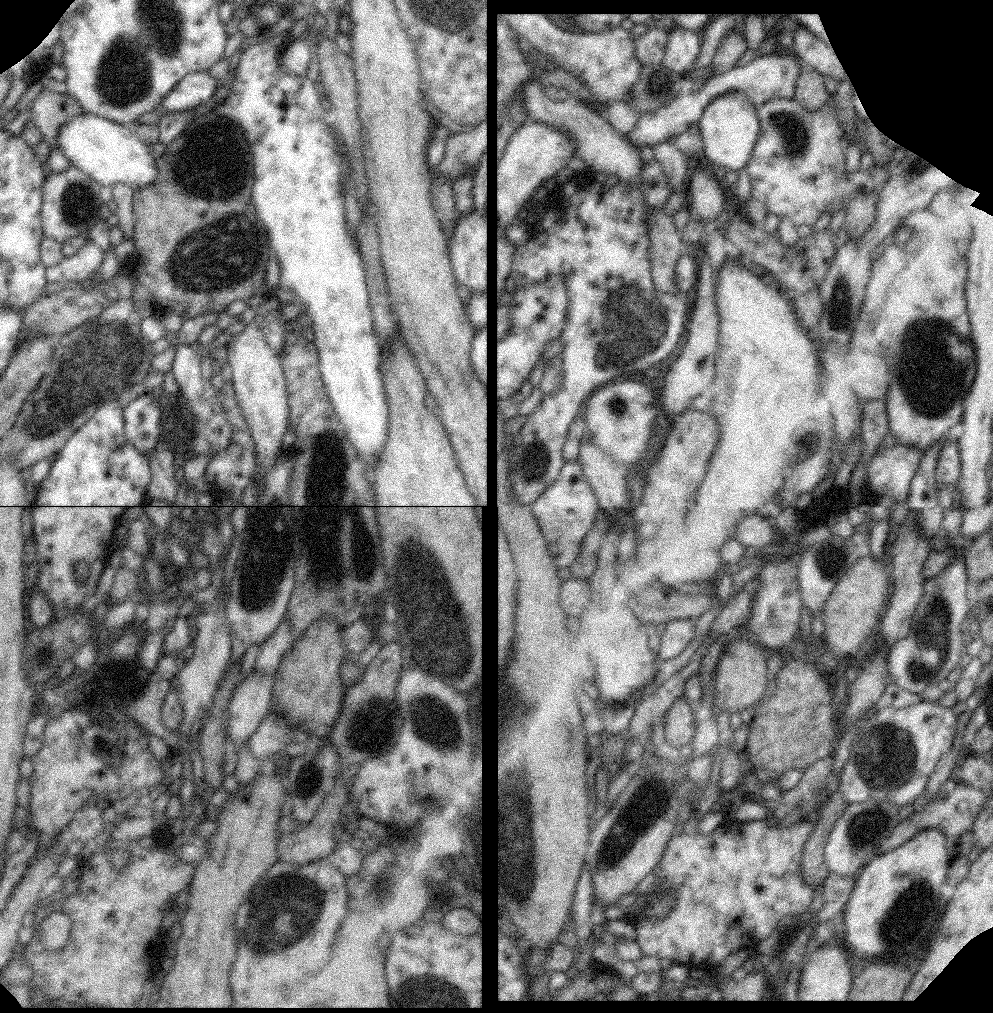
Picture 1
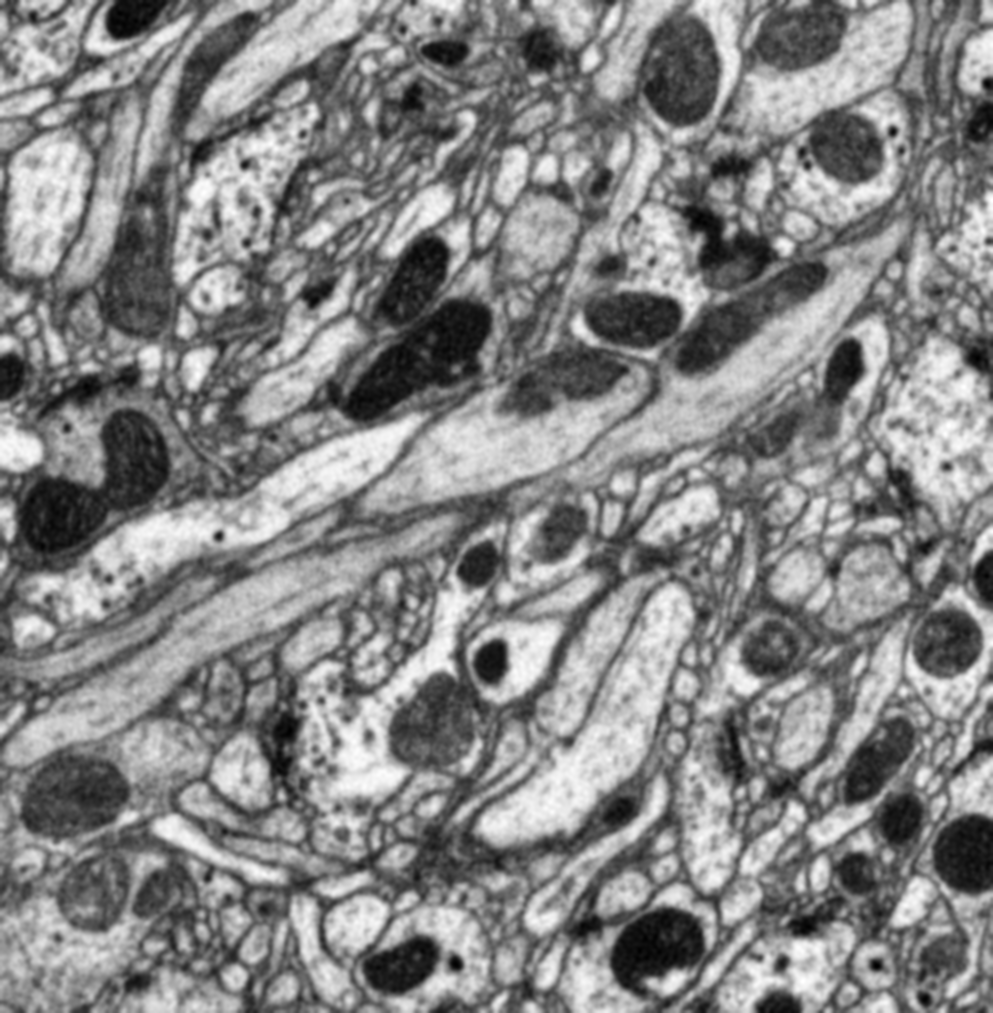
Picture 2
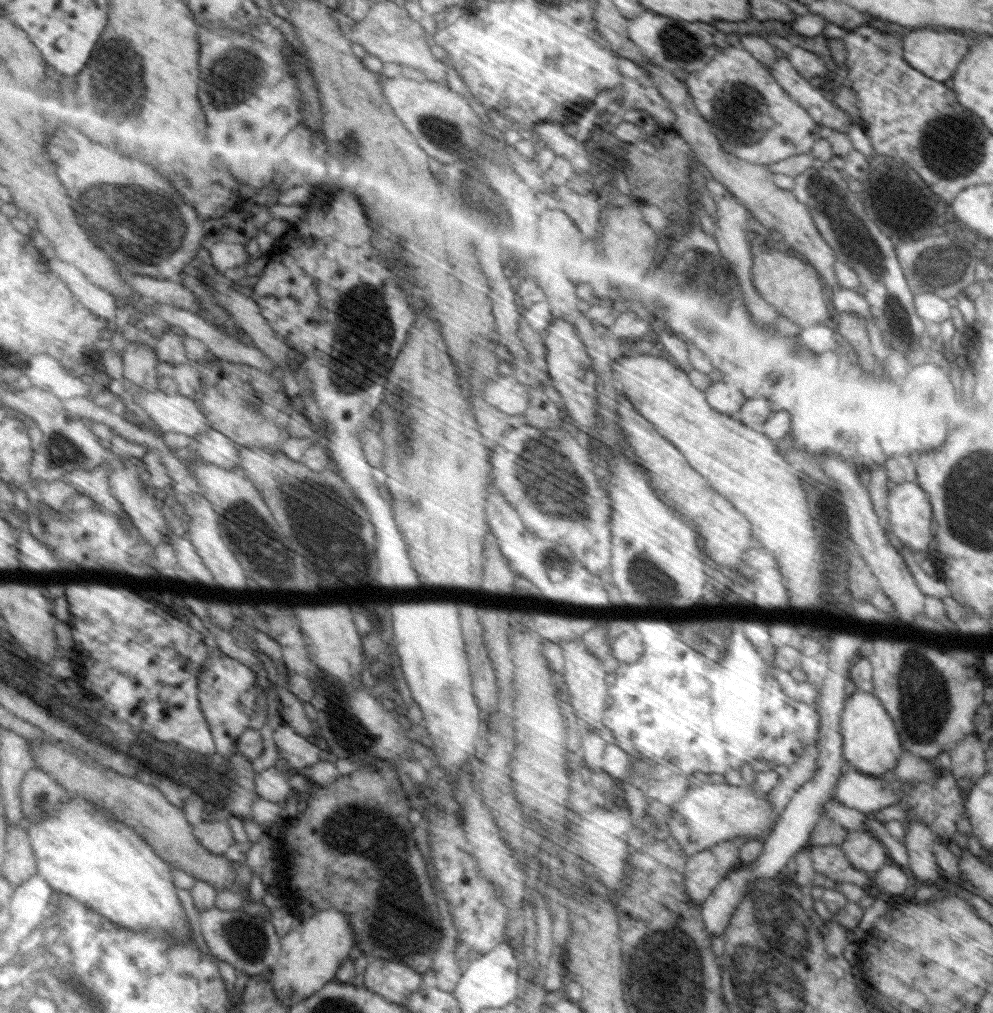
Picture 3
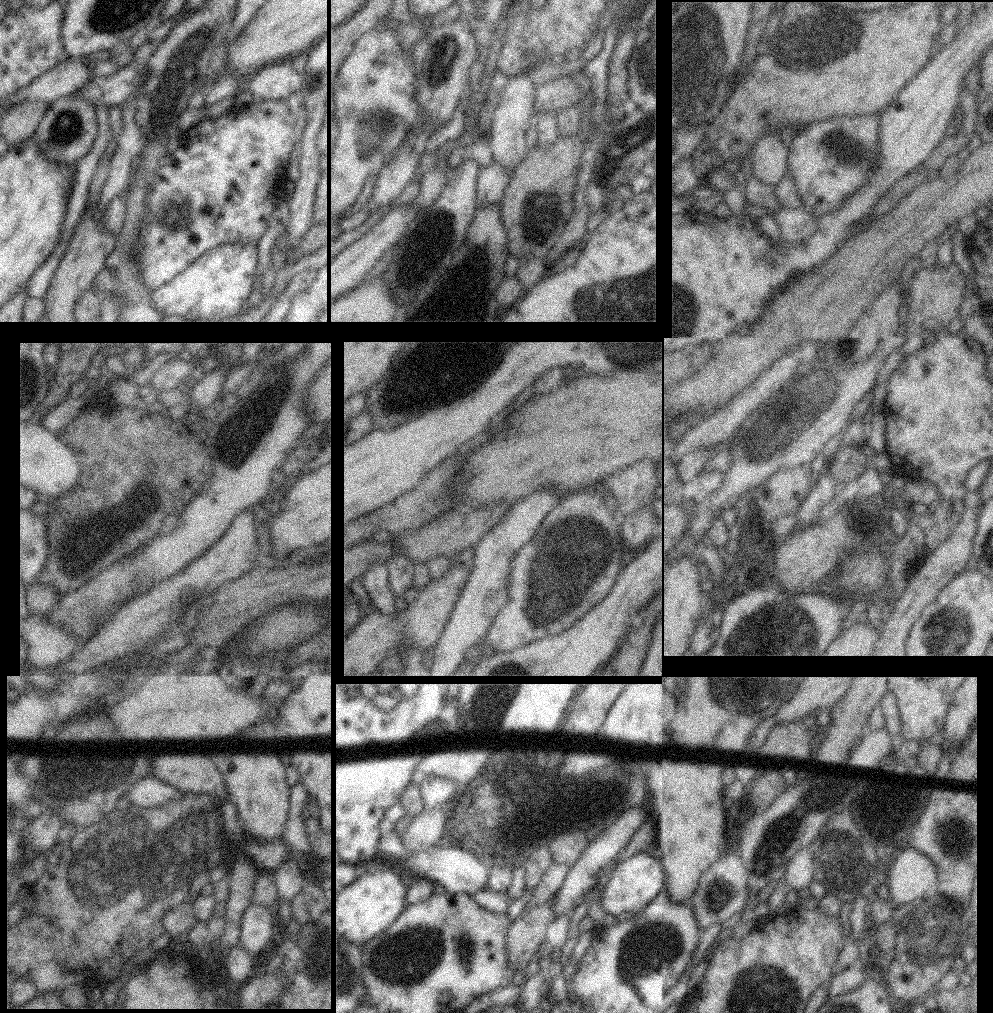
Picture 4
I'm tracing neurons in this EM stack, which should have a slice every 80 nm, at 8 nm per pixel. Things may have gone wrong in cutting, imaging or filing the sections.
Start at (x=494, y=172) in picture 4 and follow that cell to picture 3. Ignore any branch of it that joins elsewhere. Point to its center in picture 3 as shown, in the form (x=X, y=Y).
(x=213, y=444)

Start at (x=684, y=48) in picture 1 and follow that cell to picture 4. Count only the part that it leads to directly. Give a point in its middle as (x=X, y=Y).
(x=258, y=930)

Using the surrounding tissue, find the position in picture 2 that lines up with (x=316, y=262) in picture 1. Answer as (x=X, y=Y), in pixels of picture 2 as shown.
(x=203, y=525)

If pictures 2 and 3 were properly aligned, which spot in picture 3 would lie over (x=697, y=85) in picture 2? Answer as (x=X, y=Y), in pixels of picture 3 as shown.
(x=156, y=210)

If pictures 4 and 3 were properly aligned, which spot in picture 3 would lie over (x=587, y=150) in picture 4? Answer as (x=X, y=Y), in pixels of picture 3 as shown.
(x=200, y=336)

